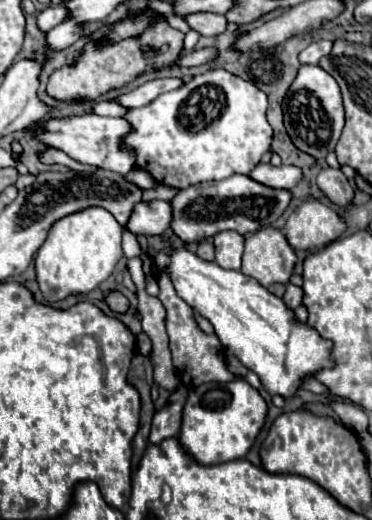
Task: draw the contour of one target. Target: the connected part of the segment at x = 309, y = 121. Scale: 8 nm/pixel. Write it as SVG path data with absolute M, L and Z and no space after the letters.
M301 65L295 81L291 83L291 87L283 99L283 115L285 115L285 129L287 129L287 135L291 137L293 145L299 151L303 151L315 159L325 159L325 155L335 149L335 145L341 137L343 123L345 123L339 85L321 67Z

